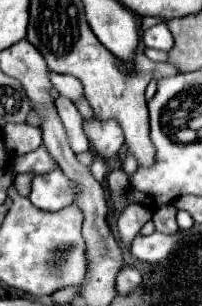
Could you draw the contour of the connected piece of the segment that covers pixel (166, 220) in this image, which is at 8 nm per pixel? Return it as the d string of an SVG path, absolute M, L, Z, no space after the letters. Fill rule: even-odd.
M167 204L167 206L157 208L155 214L153 214L155 230L157 232L163 232L163 234L173 234L179 228L177 222L175 222L175 214L177 214L177 208L173 204Z

